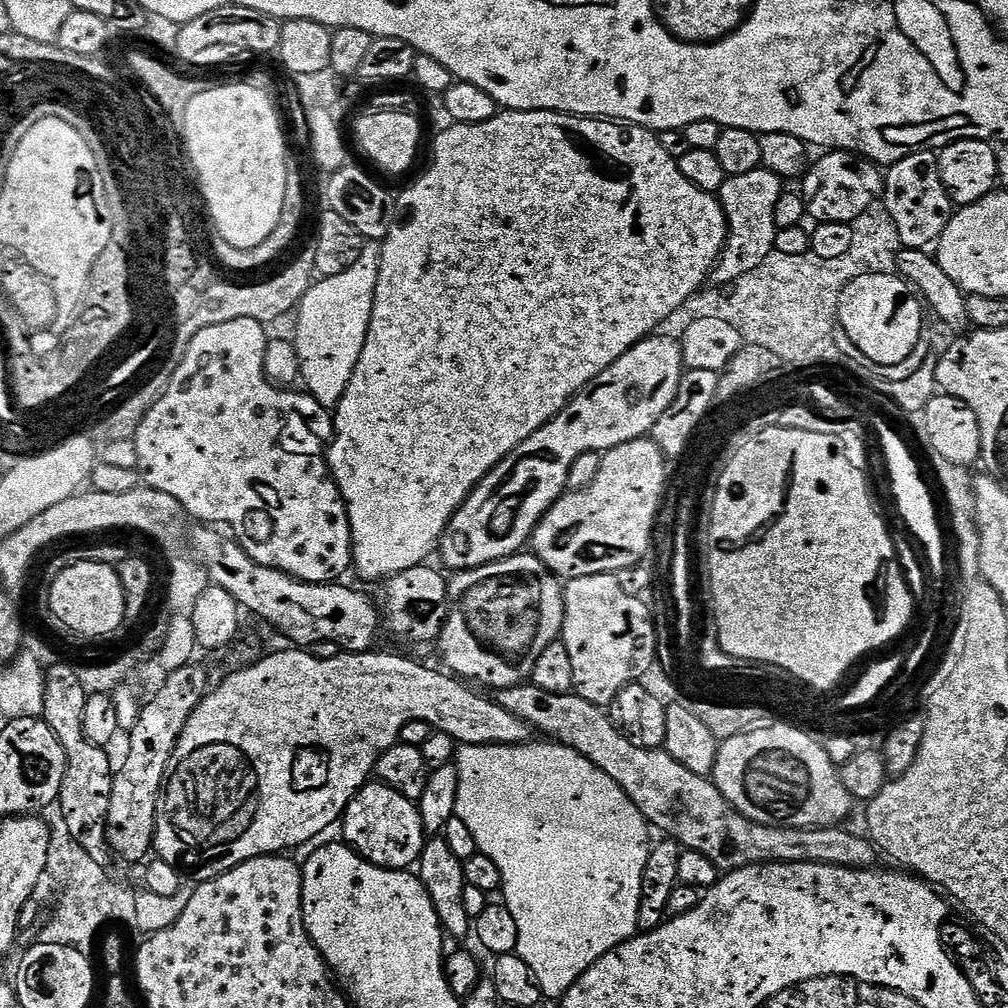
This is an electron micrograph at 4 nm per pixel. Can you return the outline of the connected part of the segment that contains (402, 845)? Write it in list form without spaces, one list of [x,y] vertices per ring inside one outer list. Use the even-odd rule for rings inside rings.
[[[365,783],[343,809],[343,812],[345,811],[343,843],[372,864],[383,864],[385,868],[411,869],[417,863],[426,843],[426,829],[420,817],[419,807],[413,801],[411,804],[404,796],[407,795],[401,789],[391,788],[388,784]]]

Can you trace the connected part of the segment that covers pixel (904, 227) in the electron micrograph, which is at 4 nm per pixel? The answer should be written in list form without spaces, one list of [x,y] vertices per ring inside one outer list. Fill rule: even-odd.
[[[912,150],[901,160],[896,160],[884,176],[884,206],[882,212],[889,215],[897,228],[900,243],[904,248],[923,249],[939,237],[945,223],[953,211],[950,193],[940,180],[940,174],[934,167],[933,157],[924,150]]]

